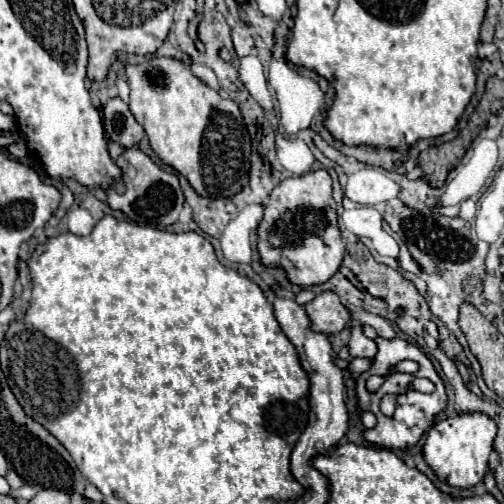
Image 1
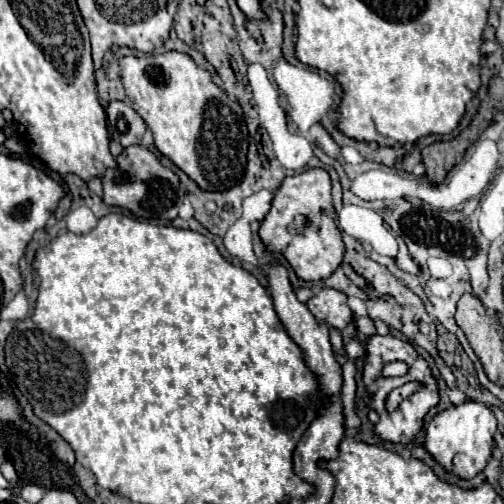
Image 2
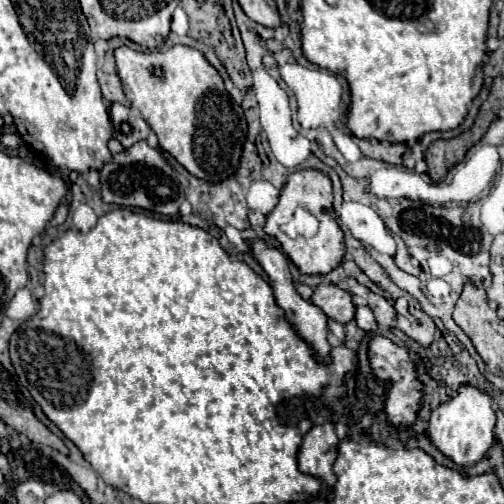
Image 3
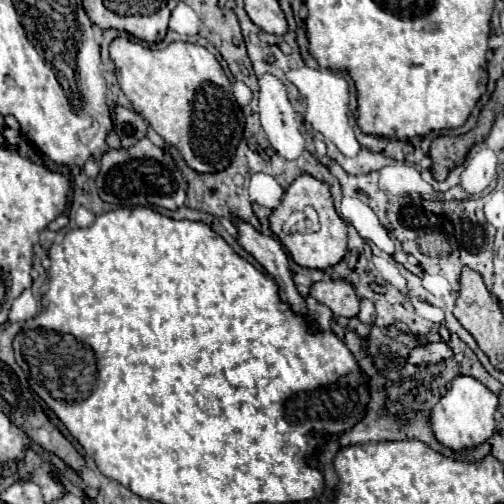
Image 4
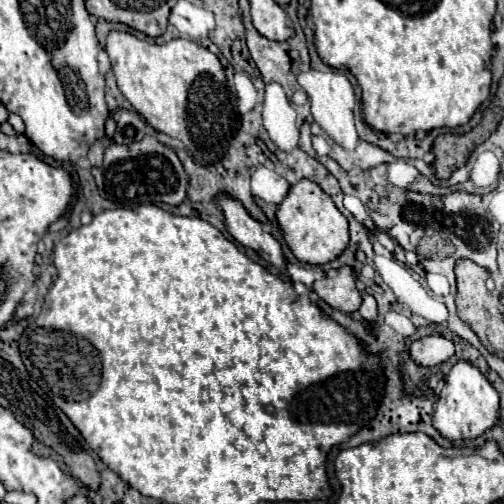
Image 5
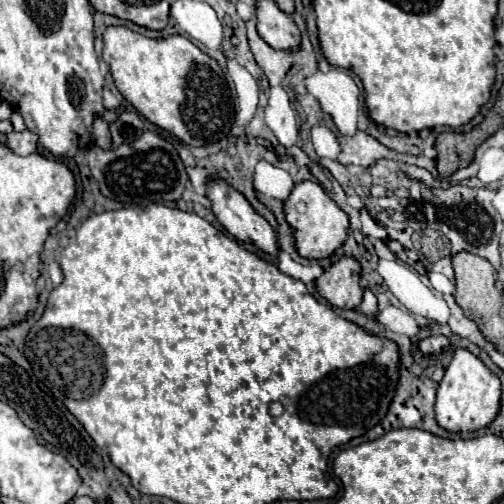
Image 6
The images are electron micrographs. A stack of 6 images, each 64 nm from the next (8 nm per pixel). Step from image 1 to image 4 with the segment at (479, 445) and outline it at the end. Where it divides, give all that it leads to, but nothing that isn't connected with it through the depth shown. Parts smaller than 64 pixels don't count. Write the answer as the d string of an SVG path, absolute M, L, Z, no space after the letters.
M456 376L446 390L444 398L432 408L430 412L430 426L440 444L450 448L452 452L462 452L476 448L478 444L488 442L494 436L494 412L496 412L498 398L488 388L484 388L472 376Z

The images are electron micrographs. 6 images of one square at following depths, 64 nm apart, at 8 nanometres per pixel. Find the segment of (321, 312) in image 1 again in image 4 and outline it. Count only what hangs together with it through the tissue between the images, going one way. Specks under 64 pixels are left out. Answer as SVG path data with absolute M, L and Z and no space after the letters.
M322 280L312 284L310 296L320 304L326 304L334 316L354 318L358 314L360 300L354 294L354 288L344 280Z

